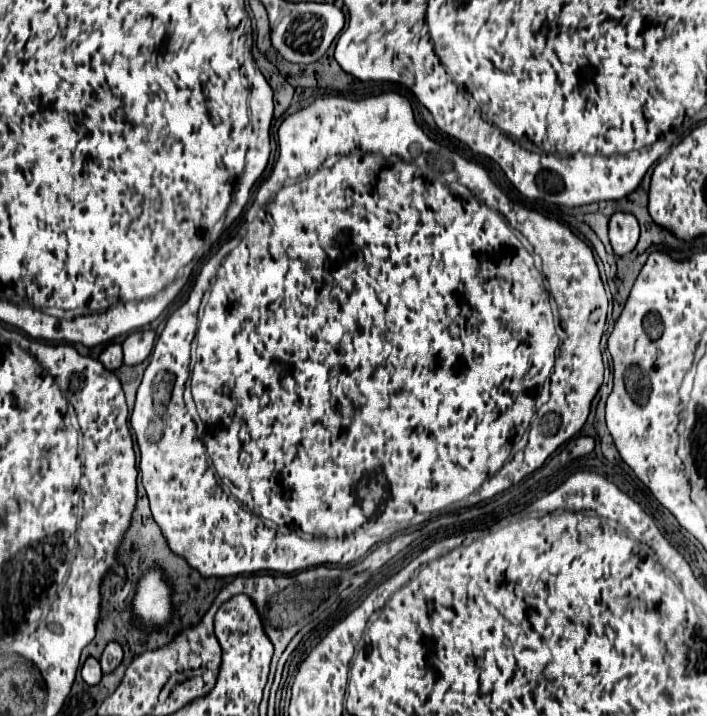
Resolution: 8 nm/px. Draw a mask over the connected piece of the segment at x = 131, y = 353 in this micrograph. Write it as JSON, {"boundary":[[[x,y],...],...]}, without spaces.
{"boundary":[[[152,329],[130,333],[124,339],[124,343],[122,343],[124,365],[138,365],[138,363],[142,363],[150,355],[150,351],[152,351],[154,337],[156,337],[156,333]]]}

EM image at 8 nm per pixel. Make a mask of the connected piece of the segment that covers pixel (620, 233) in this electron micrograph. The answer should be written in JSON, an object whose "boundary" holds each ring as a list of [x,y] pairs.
{"boundary":[[[614,213],[610,217],[608,229],[610,229],[610,243],[616,255],[622,257],[636,247],[640,227],[632,213]]]}

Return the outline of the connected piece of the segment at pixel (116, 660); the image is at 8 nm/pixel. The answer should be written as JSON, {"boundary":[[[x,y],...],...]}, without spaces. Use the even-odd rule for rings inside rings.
{"boundary":[[[108,643],[102,657],[100,657],[100,665],[102,665],[102,673],[108,675],[112,673],[118,665],[122,663],[122,647],[118,643]]]}

